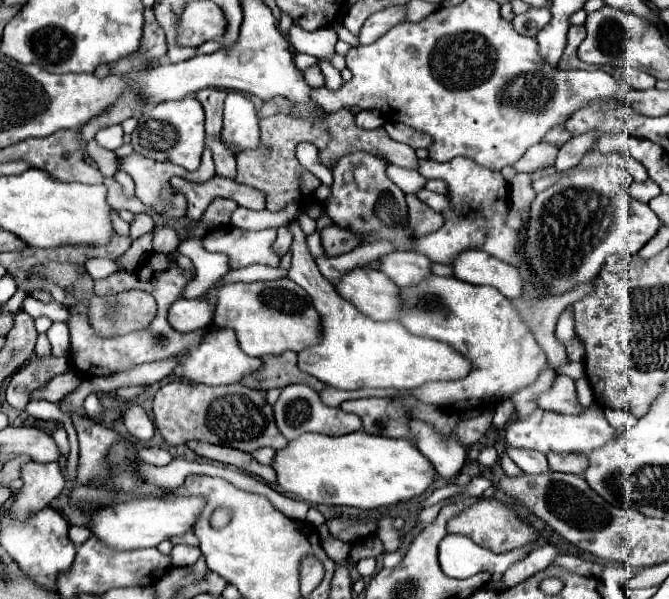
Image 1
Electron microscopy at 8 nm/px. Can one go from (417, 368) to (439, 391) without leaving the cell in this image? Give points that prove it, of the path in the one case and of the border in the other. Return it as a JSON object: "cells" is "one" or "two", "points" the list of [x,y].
{"cells":"two","points":[[384,389],[413,391],[421,386],[428,385],[428,383],[448,382],[466,378],[472,369]]}

